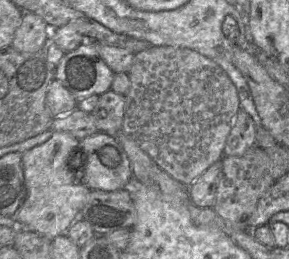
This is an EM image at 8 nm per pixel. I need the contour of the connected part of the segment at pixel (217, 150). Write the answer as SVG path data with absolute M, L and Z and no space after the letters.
M150 46L135 54L128 76L130 89L125 95L122 132L172 178L190 186L224 156L227 137L240 109L236 86L227 73L211 59L195 50L172 46Z

